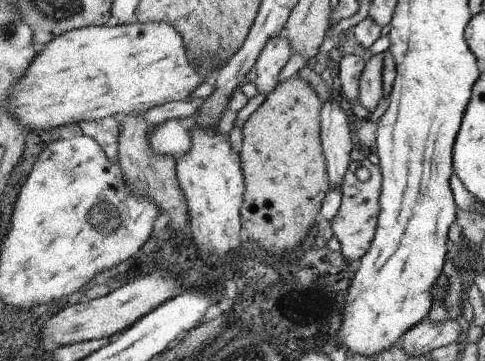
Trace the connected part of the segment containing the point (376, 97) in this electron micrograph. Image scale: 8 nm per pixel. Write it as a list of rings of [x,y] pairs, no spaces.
[[[384,52],[372,55],[369,61],[365,62],[364,70],[360,77],[359,88],[359,105],[368,109],[369,113],[373,113],[381,97],[382,93],[382,71],[384,68]]]

